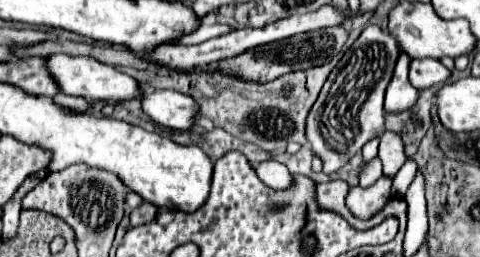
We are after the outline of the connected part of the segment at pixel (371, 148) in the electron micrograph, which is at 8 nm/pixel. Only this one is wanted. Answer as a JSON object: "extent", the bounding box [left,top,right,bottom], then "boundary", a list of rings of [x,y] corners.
{"extent":[359,138,379,170],"boundary":[[[375,138],[375,140],[369,140],[369,142],[363,146],[363,150],[361,150],[361,154],[363,154],[363,160],[361,160],[361,166],[359,166],[359,170],[363,170],[363,168],[367,166],[367,162],[371,162],[371,160],[377,156],[377,150],[379,150],[379,138]]]}

